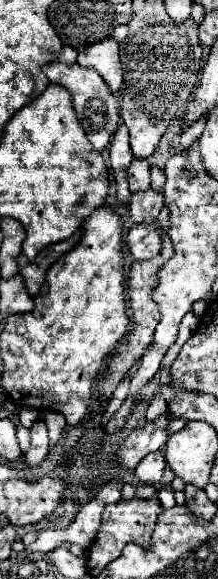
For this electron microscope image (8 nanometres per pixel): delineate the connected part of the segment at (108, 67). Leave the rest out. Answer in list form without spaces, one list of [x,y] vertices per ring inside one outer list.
[[[109,37],[95,45],[89,45],[87,49],[83,49],[79,53],[77,63],[81,67],[95,69],[113,93],[117,93],[121,89],[123,71],[121,71],[121,61],[119,61],[119,45],[115,39]]]

